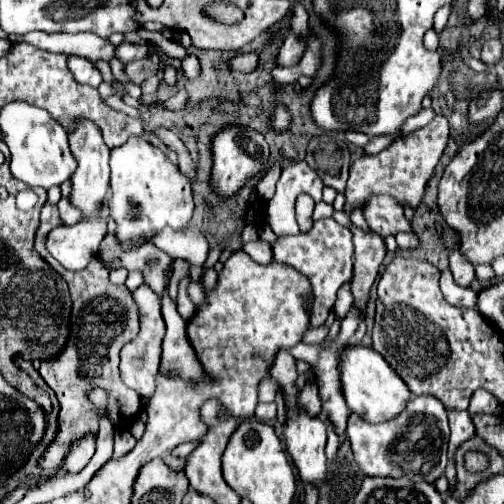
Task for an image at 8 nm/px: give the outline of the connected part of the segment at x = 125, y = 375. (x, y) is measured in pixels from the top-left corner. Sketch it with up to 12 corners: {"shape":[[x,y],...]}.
{"shape":[[132,292],[140,332],[120,352],[122,382],[152,396],[166,326],[160,300]]}

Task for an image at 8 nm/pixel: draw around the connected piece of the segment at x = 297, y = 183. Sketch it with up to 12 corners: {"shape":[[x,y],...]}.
{"shape":[[308,164],[281,172],[268,202],[268,224],[278,236],[300,234],[295,200],[300,192],[322,200],[322,178]]}

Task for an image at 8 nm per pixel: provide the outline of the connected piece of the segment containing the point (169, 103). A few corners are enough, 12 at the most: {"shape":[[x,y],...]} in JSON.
{"shape":[[185,90],[179,91],[158,107],[180,110],[186,106],[188,96]]}

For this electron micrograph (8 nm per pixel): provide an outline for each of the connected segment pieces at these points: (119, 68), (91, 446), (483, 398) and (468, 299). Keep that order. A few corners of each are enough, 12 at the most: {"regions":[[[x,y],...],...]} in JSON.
{"regions":[[[118,58],[110,62],[116,80],[132,82],[126,74],[126,64]],[[96,434],[72,442],[58,474],[78,474],[96,450]],[[476,390],[468,406],[472,418],[480,412],[500,412],[496,398]],[[450,270],[439,285],[448,303],[478,310],[476,292],[456,286]]]}

